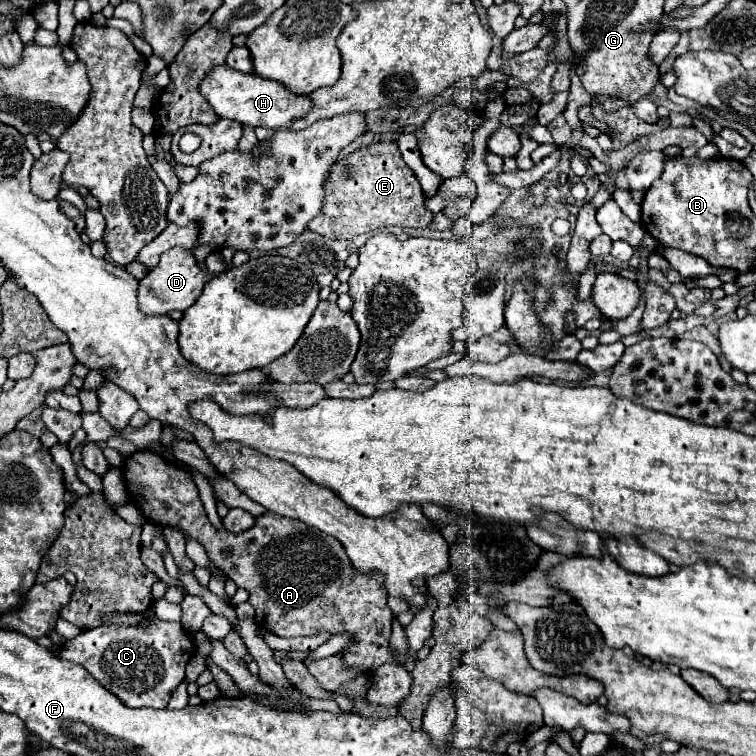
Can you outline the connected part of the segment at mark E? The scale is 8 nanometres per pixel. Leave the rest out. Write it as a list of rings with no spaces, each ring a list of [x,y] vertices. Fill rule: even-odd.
[[[378,141],[338,159],[330,167],[324,185],[324,207],[308,223],[308,227],[328,239],[354,239],[362,233],[381,231],[382,227],[426,227],[432,223],[434,213],[426,209],[422,187],[404,163],[396,141]]]

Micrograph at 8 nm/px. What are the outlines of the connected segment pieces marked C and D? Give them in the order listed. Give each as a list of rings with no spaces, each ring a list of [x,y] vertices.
[[[150,617],[148,627],[138,625],[108,625],[98,627],[90,631],[82,631],[78,637],[66,641],[58,655],[62,659],[68,659],[72,663],[82,665],[100,685],[104,685],[108,691],[112,691],[118,699],[122,699],[128,707],[152,707],[152,709],[164,709],[174,693],[174,689],[184,681],[184,669],[188,659],[194,653],[194,641],[190,639],[188,631],[180,623],[168,623],[160,621],[158,617]]]
[[[174,247],[174,249],[166,251],[160,257],[160,263],[154,269],[150,269],[148,275],[140,281],[140,287],[138,287],[140,309],[146,315],[166,315],[174,309],[186,311],[190,305],[196,303],[196,299],[200,297],[208,279],[210,279],[210,273],[200,269],[198,261],[190,249]]]

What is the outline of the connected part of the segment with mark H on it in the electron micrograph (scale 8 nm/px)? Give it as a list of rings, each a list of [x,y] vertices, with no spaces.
[[[218,65],[210,73],[206,73],[206,77],[200,83],[200,93],[206,97],[206,101],[212,105],[218,117],[234,119],[242,125],[252,125],[252,127],[282,129],[288,127],[294,119],[306,115],[312,107],[308,97],[298,97],[286,91],[284,85],[276,81],[262,79],[252,73],[240,73],[226,65]]]

